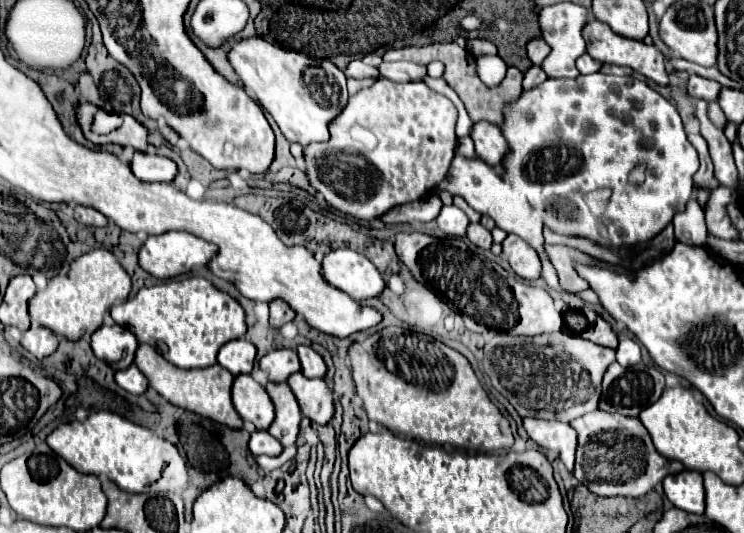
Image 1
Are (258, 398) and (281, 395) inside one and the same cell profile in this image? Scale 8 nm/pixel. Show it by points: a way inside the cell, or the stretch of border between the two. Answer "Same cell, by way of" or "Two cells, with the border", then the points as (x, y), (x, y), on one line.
Two cells, with the border (265, 387), (267, 394), (269, 394), (271, 400), (273, 401), (273, 404), (275, 405), (275, 419), (273, 420), (271, 426), (269, 426), (268, 431)

